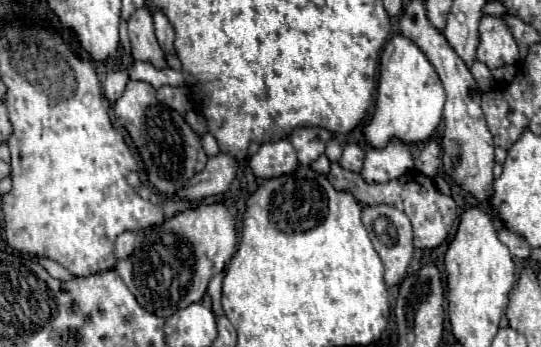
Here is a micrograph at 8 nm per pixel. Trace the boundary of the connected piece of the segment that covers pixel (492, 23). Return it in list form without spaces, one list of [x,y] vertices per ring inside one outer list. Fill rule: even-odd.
[[[483,16],[479,34],[481,42],[477,46],[477,60],[483,62],[487,68],[493,70],[497,66],[519,62],[519,48],[505,18]]]

